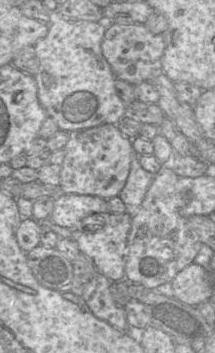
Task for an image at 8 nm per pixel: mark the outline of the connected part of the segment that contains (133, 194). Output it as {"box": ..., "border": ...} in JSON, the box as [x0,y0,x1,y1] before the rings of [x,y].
{"box":[119,149,155,216],"border":[[[133,149],[133,156],[130,165],[130,172],[124,188],[119,194],[123,201],[126,212],[135,216],[145,198],[155,174],[146,171],[139,163],[139,155]]]}

